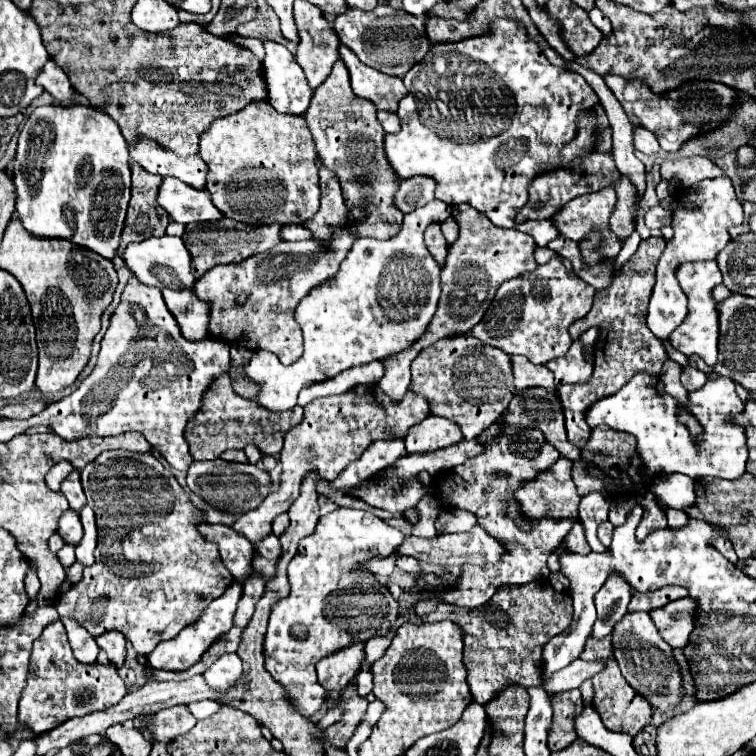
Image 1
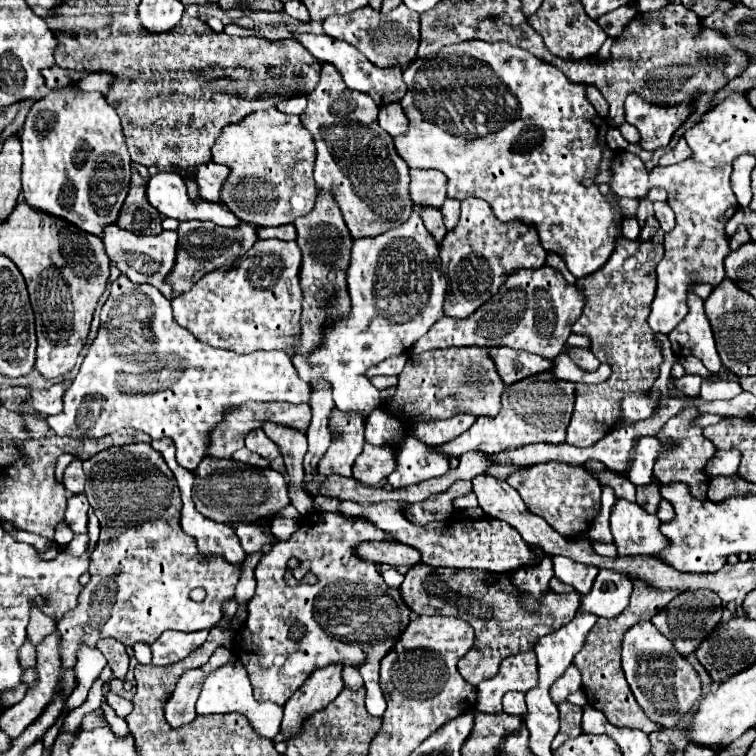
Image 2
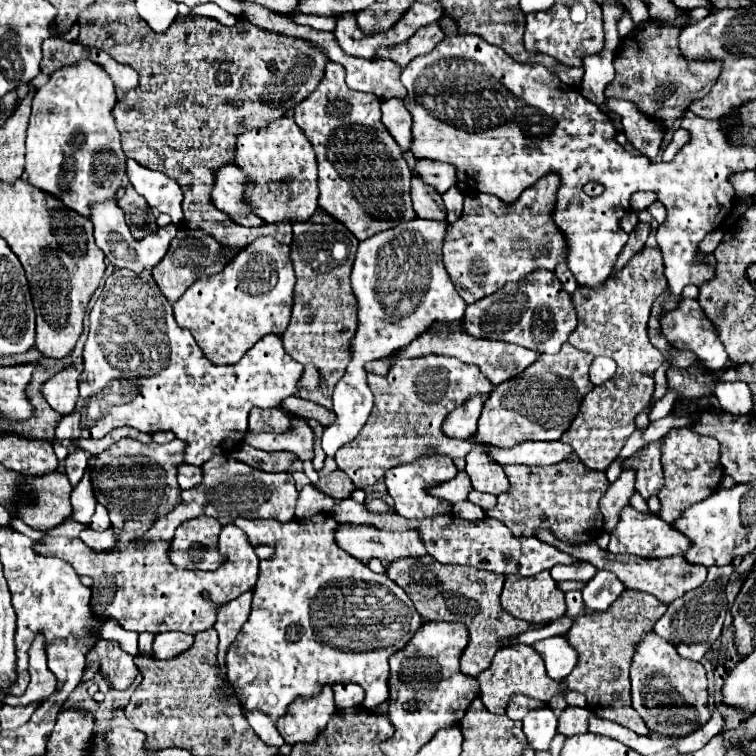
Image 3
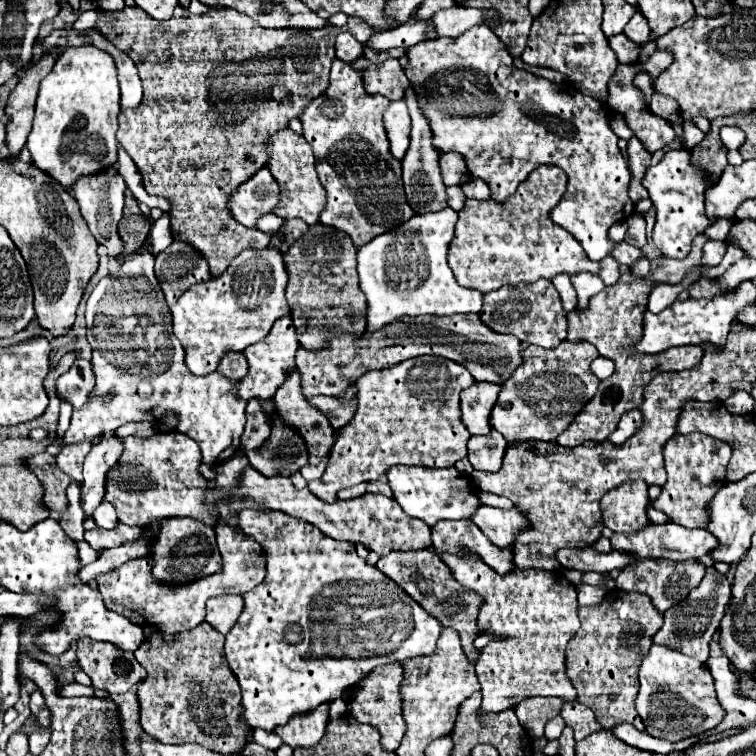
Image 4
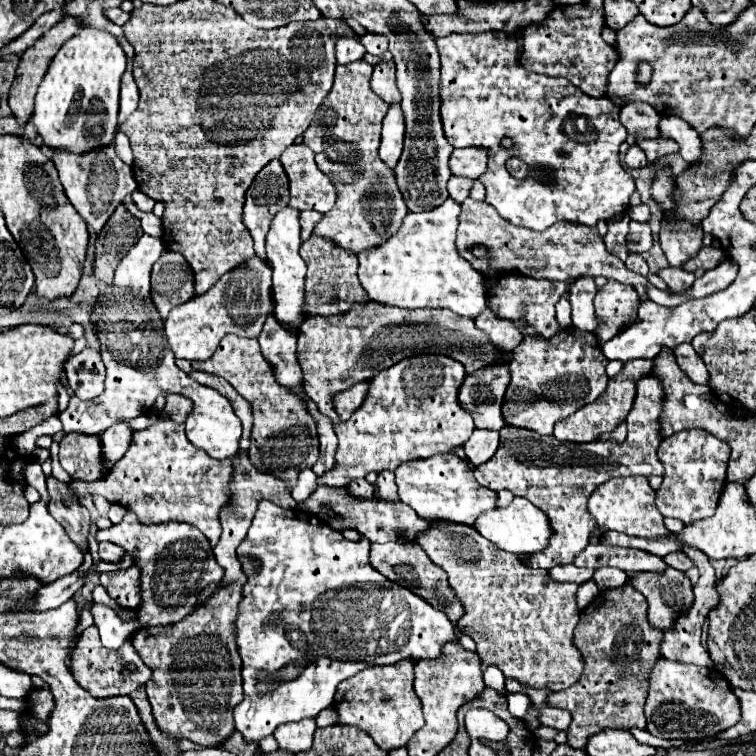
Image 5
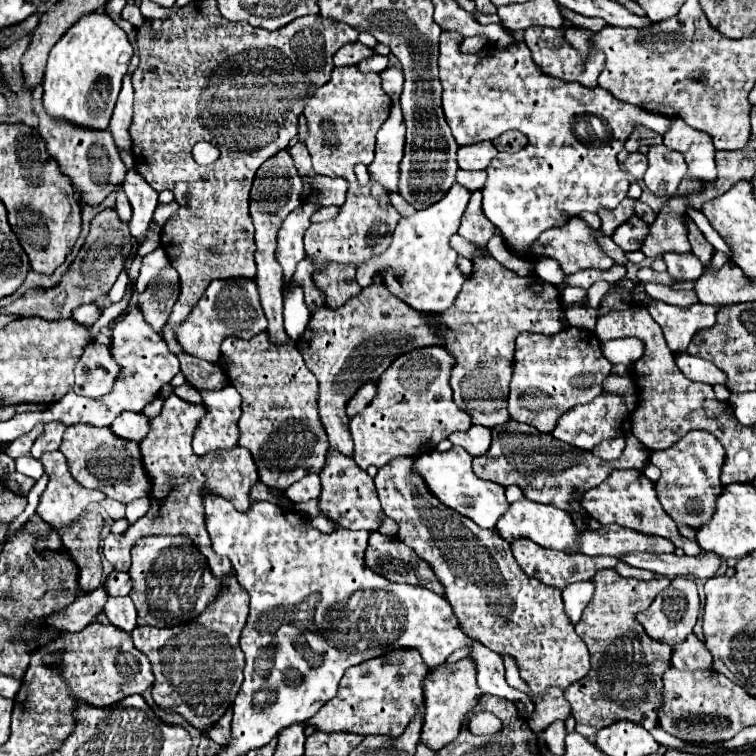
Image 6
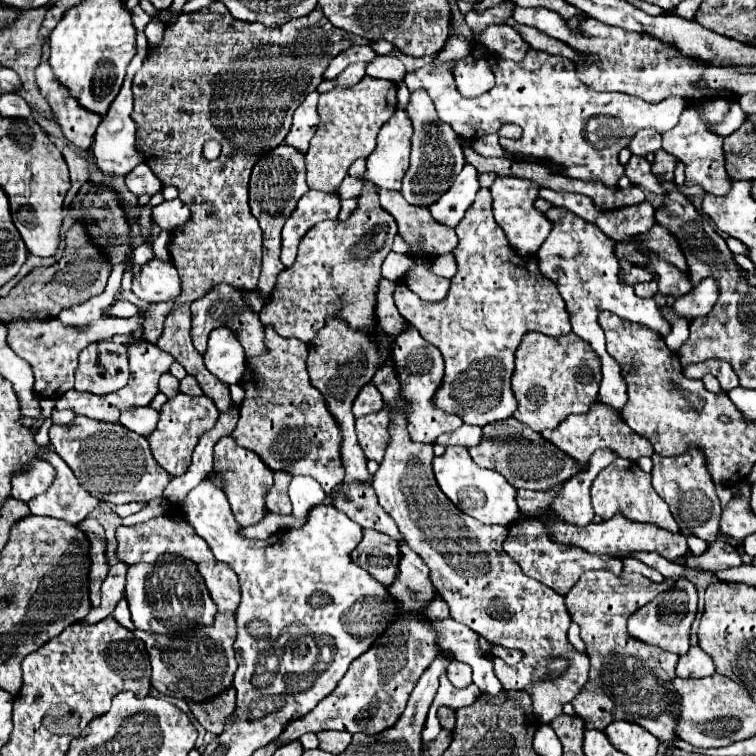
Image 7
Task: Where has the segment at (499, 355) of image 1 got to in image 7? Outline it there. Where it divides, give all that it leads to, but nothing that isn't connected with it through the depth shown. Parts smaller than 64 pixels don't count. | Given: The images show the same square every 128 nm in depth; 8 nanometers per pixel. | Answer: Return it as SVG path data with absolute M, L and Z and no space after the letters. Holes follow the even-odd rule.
M408 326L404 332L400 332L394 340L394 350L392 350L394 364L398 368L398 376L402 382L402 396L408 398L410 402L410 416L408 416L408 432L412 440L416 442L430 442L444 434L452 432L454 428L462 426L462 420L458 416L452 416L448 412L440 412L438 408L432 408L432 392L440 386L440 380L444 376L444 360L440 356L440 350L436 350L432 344L428 344L416 328ZM382 408L376 414L356 418L356 434L358 442L368 460L380 462L384 458L384 448L388 442L388 410Z

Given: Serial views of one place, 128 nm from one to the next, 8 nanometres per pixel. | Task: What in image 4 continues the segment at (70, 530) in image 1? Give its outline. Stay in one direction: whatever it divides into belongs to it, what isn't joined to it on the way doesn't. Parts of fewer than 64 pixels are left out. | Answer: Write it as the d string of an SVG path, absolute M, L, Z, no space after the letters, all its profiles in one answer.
M116 434L102 436L90 450L84 460L84 482L82 482L82 508L86 516L92 516L96 506L104 500L106 492L106 474L110 472L112 464L120 460L124 452L122 438Z

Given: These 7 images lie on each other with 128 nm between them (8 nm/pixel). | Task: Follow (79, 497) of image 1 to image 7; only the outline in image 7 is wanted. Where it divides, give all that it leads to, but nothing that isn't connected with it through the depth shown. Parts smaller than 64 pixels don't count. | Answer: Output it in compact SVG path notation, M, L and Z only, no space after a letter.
M76 416L68 426L50 426L50 444L54 446L56 454L70 466L80 484L88 488L90 494L96 494L98 500L110 504L150 502L160 498L172 478L154 460L148 440L128 428L120 428L120 424Z

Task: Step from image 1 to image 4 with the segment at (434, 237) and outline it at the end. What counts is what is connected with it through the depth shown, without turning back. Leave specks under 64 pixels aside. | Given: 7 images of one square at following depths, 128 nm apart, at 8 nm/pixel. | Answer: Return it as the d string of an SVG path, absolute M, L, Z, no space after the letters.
M412 84L406 88L404 100L408 104L410 116L412 116L412 132L410 132L410 148L402 160L402 182L404 182L404 190L406 190L406 198L410 208L416 214L424 214L424 212L438 212L440 208L446 208L446 186L442 182L442 174L440 174L440 150L434 146L432 142L432 128L428 118L422 114L420 104L418 104L418 96L416 90L412 88Z

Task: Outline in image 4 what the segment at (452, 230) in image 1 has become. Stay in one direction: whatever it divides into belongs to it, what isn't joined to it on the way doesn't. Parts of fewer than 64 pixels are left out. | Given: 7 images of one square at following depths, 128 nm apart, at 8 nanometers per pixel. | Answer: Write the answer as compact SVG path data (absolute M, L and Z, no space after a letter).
M448 186L446 194L448 194L448 206L454 206L456 210L460 210L464 206L466 196L464 196L464 192L462 192L460 186Z

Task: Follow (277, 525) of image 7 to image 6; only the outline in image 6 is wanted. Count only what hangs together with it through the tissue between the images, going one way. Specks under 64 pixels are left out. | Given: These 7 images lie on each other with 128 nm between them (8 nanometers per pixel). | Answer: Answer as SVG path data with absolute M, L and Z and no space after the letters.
M316 516L314 518L308 518L307 524L310 527L318 529L324 533L330 533L333 531L333 527L332 527L330 520L324 516Z

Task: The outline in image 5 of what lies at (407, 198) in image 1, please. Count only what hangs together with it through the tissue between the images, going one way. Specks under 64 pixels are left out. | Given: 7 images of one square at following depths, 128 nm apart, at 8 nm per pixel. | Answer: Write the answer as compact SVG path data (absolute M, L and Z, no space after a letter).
M460 148L454 150L450 156L452 174L474 180L484 174L486 162L488 162L488 148Z

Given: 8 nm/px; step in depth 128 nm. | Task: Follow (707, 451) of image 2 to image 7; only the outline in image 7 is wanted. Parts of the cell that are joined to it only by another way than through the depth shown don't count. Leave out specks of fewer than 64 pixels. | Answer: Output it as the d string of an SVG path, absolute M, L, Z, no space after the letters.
M692 448L682 456L660 456L660 454L652 454L652 484L654 490L666 500L666 504L670 506L670 512L674 516L674 520L678 522L680 530L684 530L686 534L694 534L706 542L714 542L720 540L720 502L714 490L714 482L708 476L708 470L704 468L704 458L702 454Z

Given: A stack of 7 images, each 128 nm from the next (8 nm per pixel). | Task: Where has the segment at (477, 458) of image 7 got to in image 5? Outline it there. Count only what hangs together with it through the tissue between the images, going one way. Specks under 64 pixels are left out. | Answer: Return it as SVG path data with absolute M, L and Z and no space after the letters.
M644 376L636 382L636 398L634 408L626 418L628 436L620 444L604 444L600 440L590 444L576 442L560 442L554 436L540 436L538 432L530 432L526 428L504 426L500 430L500 446L496 454L474 468L476 480L490 490L510 490L514 496L528 498L534 506L548 512L556 528L556 536L552 536L550 554L536 552L532 560L528 560L530 568L552 568L558 564L574 562L574 558L588 546L590 532L596 522L588 516L586 500L592 490L614 478L614 476L652 476L664 472L660 460L656 458L656 450L660 444L656 416L660 416L660 382L654 382L654 376Z

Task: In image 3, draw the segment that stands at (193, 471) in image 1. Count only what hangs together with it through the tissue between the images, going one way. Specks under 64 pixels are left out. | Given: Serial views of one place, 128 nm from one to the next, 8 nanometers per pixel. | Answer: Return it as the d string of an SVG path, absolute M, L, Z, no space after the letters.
M214 456L202 468L204 468L204 480L198 486L184 490L182 502L166 516L160 516L146 530L146 534L140 542L148 544L148 542L170 540L180 522L184 522L188 518L196 518L200 514L212 516L220 524L230 524L238 516L242 516L242 518L276 518L280 522L294 520L298 490L294 486L292 474L268 474L268 472L252 468L244 462L238 462L232 456Z

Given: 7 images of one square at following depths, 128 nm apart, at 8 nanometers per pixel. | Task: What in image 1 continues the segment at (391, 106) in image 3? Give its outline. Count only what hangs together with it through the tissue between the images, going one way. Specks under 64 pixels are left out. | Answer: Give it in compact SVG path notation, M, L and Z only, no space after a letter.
M378 110L378 120L380 120L380 124L382 124L386 134L400 132L400 118L398 118L398 114L388 112L388 110Z

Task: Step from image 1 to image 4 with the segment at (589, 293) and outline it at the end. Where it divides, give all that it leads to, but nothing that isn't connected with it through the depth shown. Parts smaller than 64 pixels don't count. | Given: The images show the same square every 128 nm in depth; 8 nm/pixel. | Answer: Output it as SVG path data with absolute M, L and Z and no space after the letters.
M538 280L532 284L526 284L526 282L504 284L498 290L484 294L484 308L480 310L480 318L494 332L512 334L524 344L556 348L556 344L560 344L566 338L564 312L552 312L552 282L550 280Z

